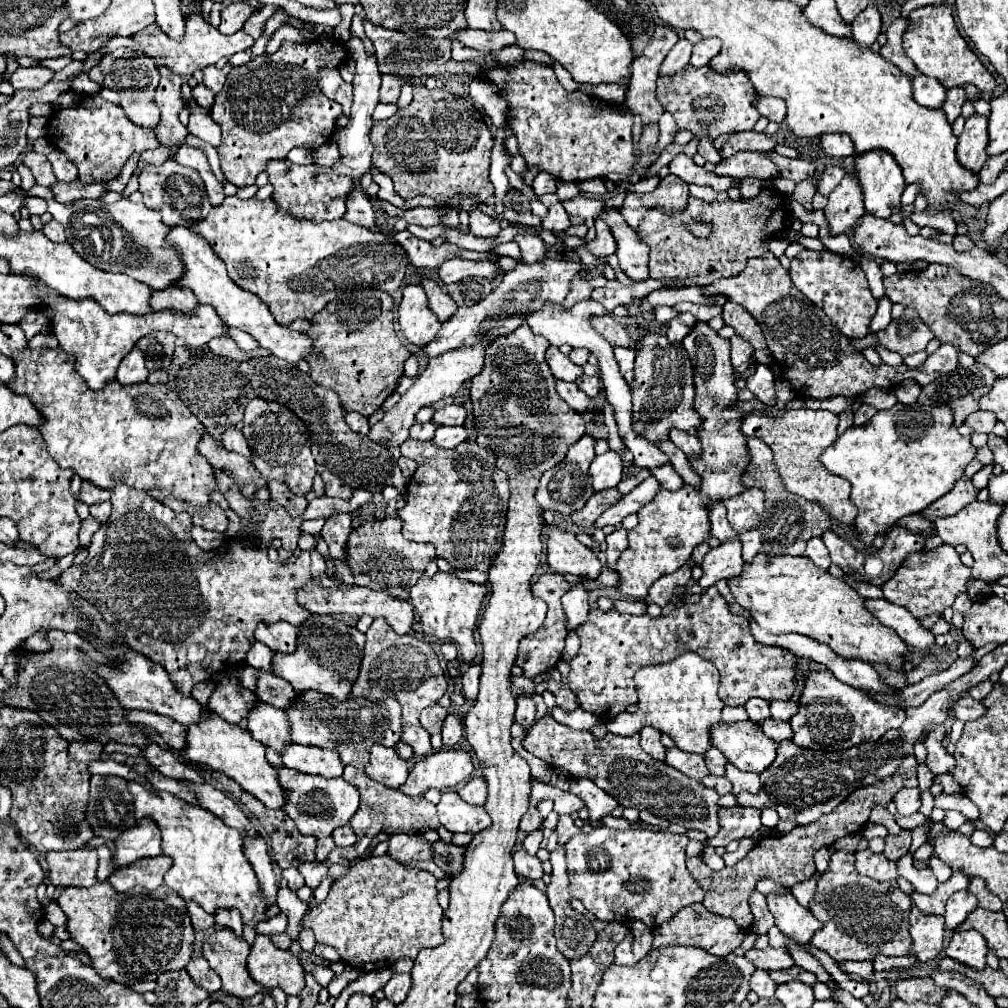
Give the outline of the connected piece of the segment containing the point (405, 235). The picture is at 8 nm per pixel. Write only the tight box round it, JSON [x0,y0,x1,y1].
[395,231,499,269]

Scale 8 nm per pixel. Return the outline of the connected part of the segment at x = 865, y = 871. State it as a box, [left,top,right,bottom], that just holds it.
[855,849,897,881]

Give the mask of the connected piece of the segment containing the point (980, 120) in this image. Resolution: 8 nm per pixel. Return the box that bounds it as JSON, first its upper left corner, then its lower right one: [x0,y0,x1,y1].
[957,113,989,171]

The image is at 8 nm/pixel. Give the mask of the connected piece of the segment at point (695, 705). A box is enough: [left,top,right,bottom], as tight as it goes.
[607,653,721,753]

